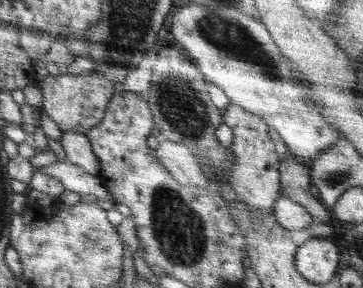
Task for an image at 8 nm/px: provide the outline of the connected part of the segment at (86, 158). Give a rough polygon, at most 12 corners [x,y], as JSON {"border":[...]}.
{"border":[[62,132],[66,159],[92,176],[100,163],[86,134]]}

